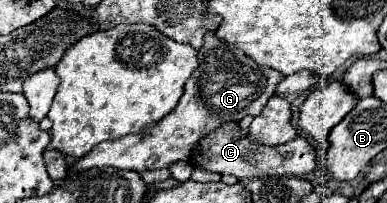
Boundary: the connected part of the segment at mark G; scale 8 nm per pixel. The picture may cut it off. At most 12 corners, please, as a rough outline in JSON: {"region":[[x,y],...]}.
{"region":[[204,37],[178,105],[70,167],[140,173],[256,117],[282,73]]}

